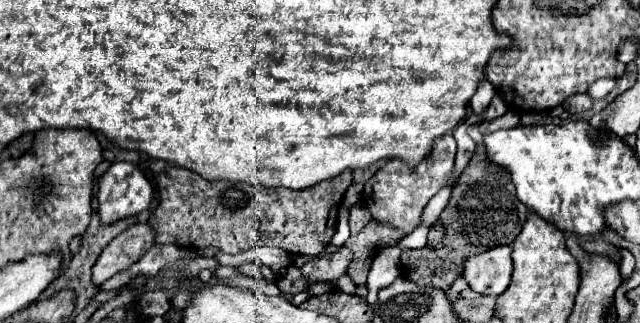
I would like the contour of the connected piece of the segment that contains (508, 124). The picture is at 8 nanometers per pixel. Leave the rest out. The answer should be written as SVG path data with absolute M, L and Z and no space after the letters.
M509 110L505 116L501 116L501 118L495 118L495 120L491 120L491 122L483 122L481 124L481 132L483 134L489 134L489 132L497 132L497 130L509 130L509 128L513 128L513 126L517 126L517 124L521 124L521 116L519 114L515 114L513 110Z

